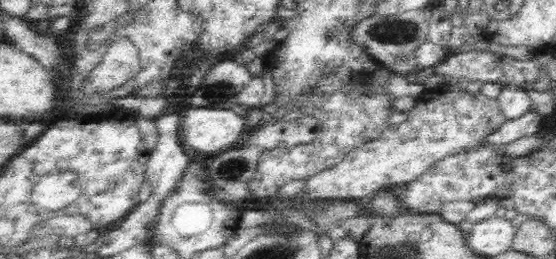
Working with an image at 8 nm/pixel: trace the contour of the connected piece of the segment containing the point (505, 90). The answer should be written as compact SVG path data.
M498 84L489 89L495 95L501 111L511 118L518 118L532 110L532 101L528 95L528 87L517 84Z

